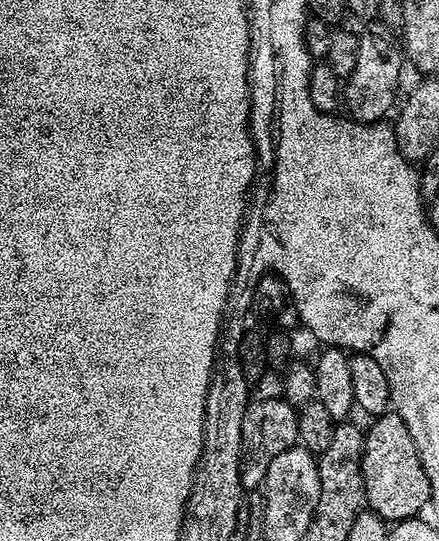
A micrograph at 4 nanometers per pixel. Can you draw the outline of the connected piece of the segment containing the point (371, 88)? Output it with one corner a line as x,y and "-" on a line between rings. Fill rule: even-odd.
372,23
365,33
359,34
358,63
342,85
342,103
348,108
347,116
354,121
380,123
397,104
396,92
400,89
400,68
406,65
401,42
391,28
383,23
-
393,104
393,107
392,107

